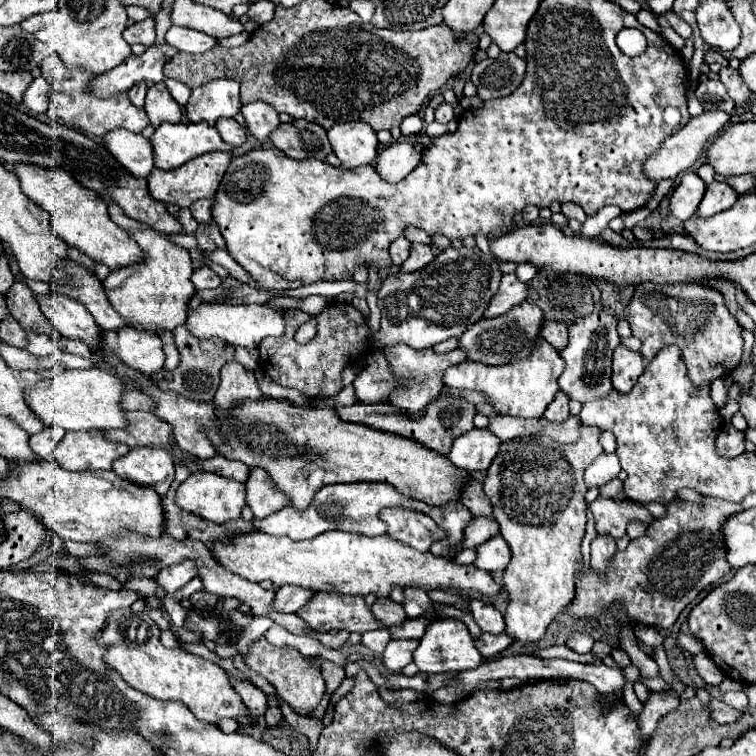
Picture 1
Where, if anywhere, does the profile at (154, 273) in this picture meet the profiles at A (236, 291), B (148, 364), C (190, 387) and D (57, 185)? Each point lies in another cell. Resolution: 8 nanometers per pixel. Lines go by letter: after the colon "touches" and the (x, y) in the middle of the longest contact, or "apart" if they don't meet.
A: touches (188, 300)
B: touches (141, 328)
C: touches (179, 325)
D: touches (140, 250)

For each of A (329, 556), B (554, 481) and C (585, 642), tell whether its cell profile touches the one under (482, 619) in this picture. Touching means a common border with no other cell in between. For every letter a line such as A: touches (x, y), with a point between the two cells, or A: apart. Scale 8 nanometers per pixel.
A: touches (481, 596)
B: touches (504, 622)
C: apart

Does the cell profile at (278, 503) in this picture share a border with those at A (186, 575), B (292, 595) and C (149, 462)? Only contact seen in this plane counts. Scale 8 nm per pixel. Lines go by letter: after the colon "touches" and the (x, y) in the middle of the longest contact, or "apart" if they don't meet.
A: apart
B: apart
C: apart

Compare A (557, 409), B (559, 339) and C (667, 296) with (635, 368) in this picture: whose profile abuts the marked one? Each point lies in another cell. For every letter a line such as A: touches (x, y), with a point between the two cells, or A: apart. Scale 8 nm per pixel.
A: apart
B: apart
C: touches (642, 356)

